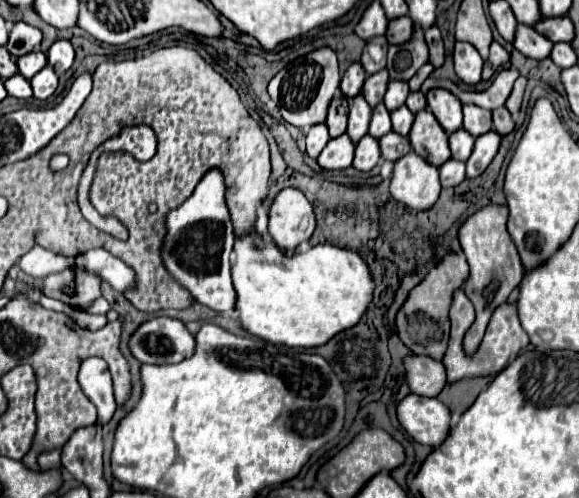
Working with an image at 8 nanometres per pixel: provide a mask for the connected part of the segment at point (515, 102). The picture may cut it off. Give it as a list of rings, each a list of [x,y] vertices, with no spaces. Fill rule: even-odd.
[[[519,77],[515,81],[515,87],[513,87],[513,93],[509,95],[509,101],[507,101],[507,109],[515,115],[521,111],[521,103],[523,103],[523,93],[525,93],[525,87],[527,87],[527,79],[525,77]]]

